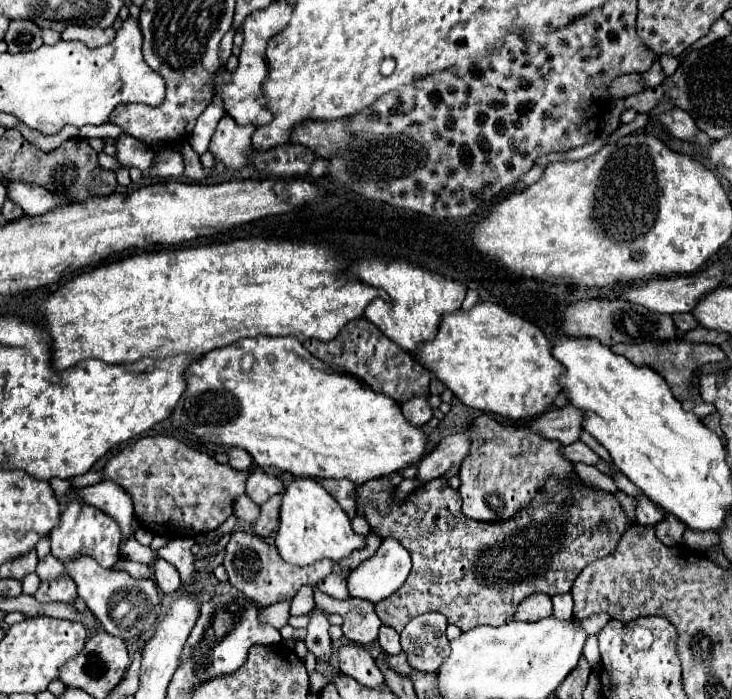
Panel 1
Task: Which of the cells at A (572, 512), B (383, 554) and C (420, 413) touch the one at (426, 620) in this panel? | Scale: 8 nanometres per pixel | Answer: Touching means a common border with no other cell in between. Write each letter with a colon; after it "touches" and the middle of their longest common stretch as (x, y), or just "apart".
A: touches (425, 613)
B: apart
C: apart

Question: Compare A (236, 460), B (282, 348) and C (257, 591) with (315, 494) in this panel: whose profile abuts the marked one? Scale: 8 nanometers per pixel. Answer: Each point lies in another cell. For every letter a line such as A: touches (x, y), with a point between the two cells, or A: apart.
A: apart
B: touches (308, 477)
C: touches (297, 565)

